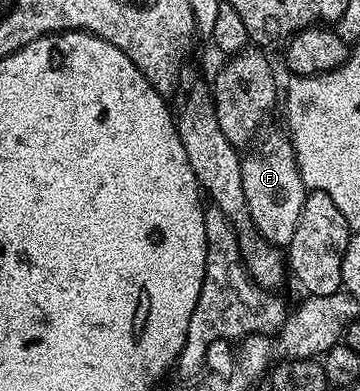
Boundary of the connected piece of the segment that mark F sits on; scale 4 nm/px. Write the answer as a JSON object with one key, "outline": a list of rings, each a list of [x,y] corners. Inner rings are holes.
{"outline":[[[284,133],[266,135],[247,152],[249,155],[245,154],[240,160],[242,165],[242,193],[246,193],[248,212],[257,231],[274,246],[284,249],[287,248],[290,241],[294,241],[294,229],[298,229],[298,217],[302,217],[302,205],[304,204],[306,188],[302,177],[298,173],[298,161],[292,148],[292,140]]]}

